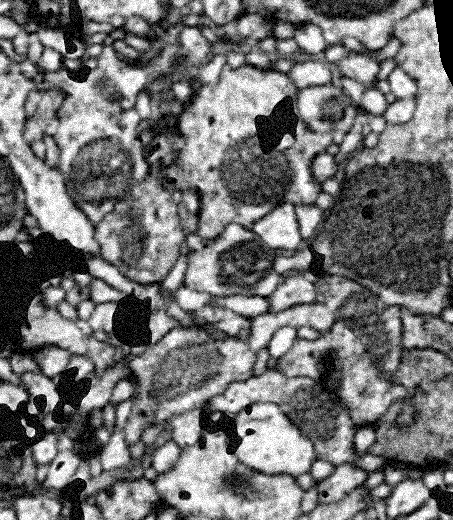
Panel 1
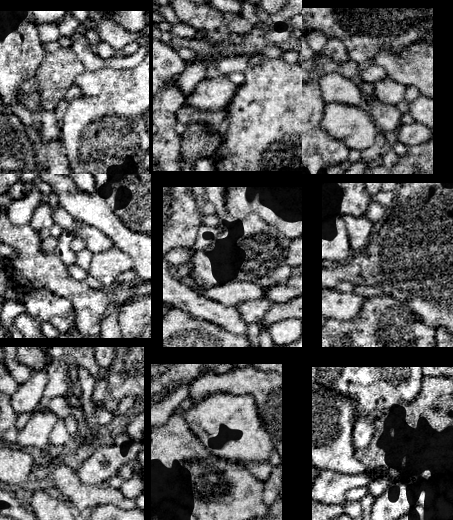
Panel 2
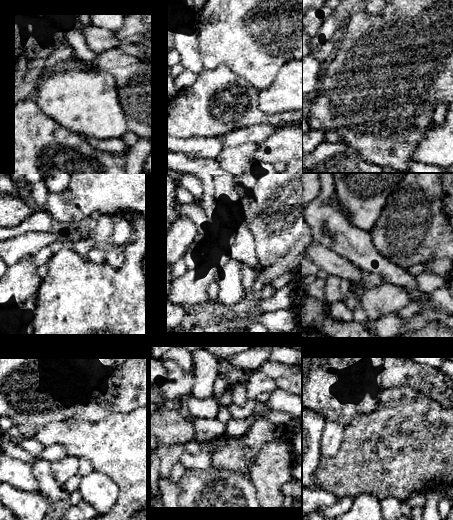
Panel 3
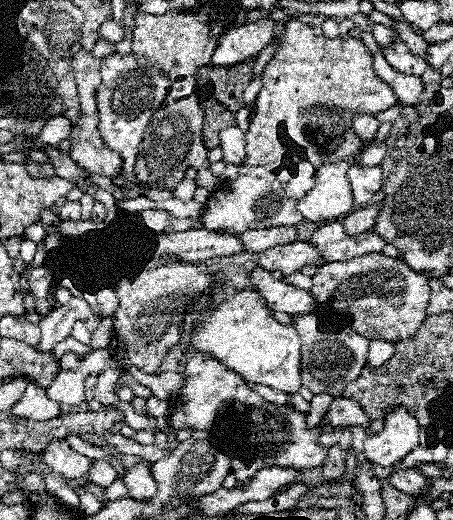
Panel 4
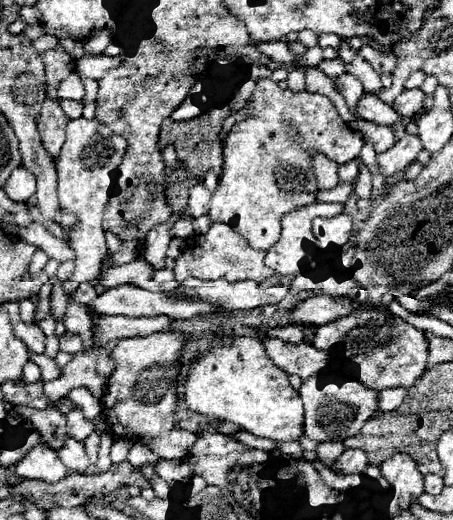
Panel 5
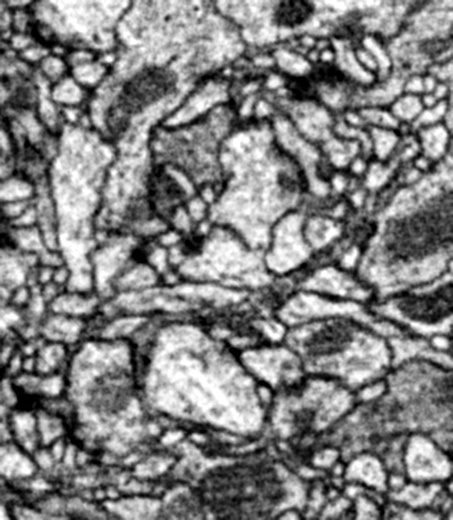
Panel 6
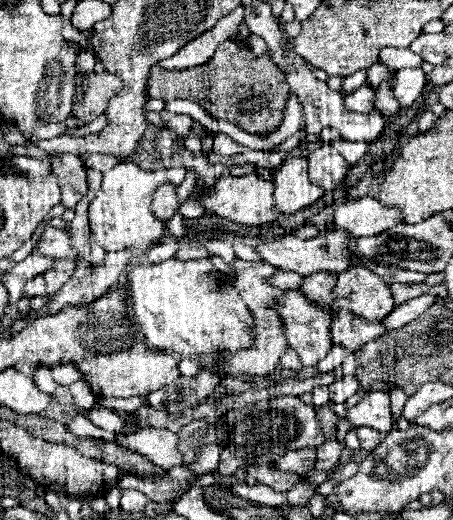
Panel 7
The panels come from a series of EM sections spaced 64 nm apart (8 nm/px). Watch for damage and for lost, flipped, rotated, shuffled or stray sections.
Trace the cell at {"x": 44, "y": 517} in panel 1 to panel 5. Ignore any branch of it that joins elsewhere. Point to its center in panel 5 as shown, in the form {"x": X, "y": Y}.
{"x": 43, "y": 464}

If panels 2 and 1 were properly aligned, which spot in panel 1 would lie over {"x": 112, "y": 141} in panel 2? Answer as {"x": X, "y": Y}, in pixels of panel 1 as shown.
{"x": 101, "y": 169}

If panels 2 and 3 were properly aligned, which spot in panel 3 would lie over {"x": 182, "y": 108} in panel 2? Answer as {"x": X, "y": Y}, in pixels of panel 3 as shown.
{"x": 291, "y": 481}

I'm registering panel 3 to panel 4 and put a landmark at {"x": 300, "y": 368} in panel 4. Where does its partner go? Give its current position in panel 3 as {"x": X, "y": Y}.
{"x": 121, "y": 107}

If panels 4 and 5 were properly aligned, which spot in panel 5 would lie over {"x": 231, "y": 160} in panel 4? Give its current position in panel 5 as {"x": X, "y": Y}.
{"x": 199, "y": 214}

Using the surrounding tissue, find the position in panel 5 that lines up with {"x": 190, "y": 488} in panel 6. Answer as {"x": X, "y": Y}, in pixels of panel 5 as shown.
{"x": 222, "y": 486}

